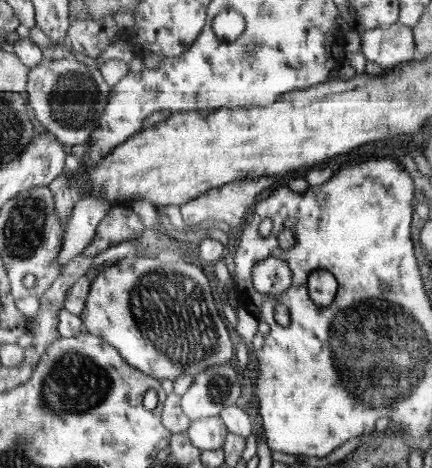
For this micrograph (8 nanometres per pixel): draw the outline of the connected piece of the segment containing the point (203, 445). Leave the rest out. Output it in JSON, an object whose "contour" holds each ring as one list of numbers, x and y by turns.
{"contour":[[217,416,192,421,187,432,194,445,203,452,221,449,230,431,225,421]]}

